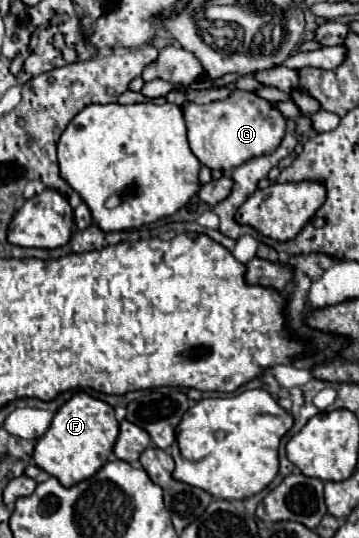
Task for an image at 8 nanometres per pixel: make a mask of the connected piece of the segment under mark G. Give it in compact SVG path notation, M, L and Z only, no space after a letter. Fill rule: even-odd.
M234 92L222 102L202 106L186 104L184 118L192 154L200 160L200 164L222 172L230 172L254 156L270 154L280 144L286 130L286 120L274 104L254 96L252 92Z

